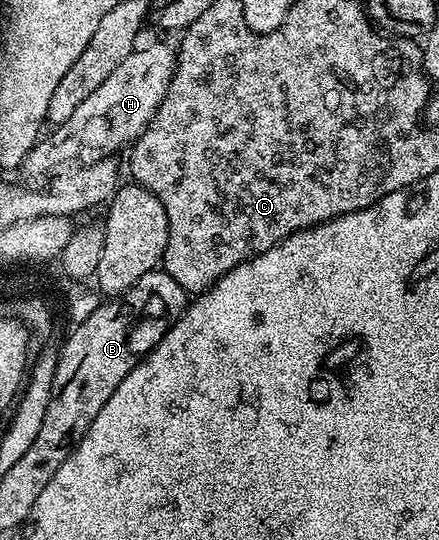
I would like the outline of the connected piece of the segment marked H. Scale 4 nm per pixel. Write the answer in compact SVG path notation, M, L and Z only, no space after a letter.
M155 42L152 46L140 45L132 54L125 56L121 60L121 65L114 70L97 92L92 92L82 104L77 107L77 112L69 116L69 120L62 122L60 126L54 127L51 135L40 137L35 143L35 147L23 160L21 167L22 173L27 173L31 178L39 178L42 174L47 174L50 170L55 170L58 166L63 166L66 162L71 162L78 156L82 150L92 150L95 156L111 156L116 152L114 150L126 151L145 132L145 128L153 120L165 92L175 75L175 60L177 50L174 45L167 42Z

